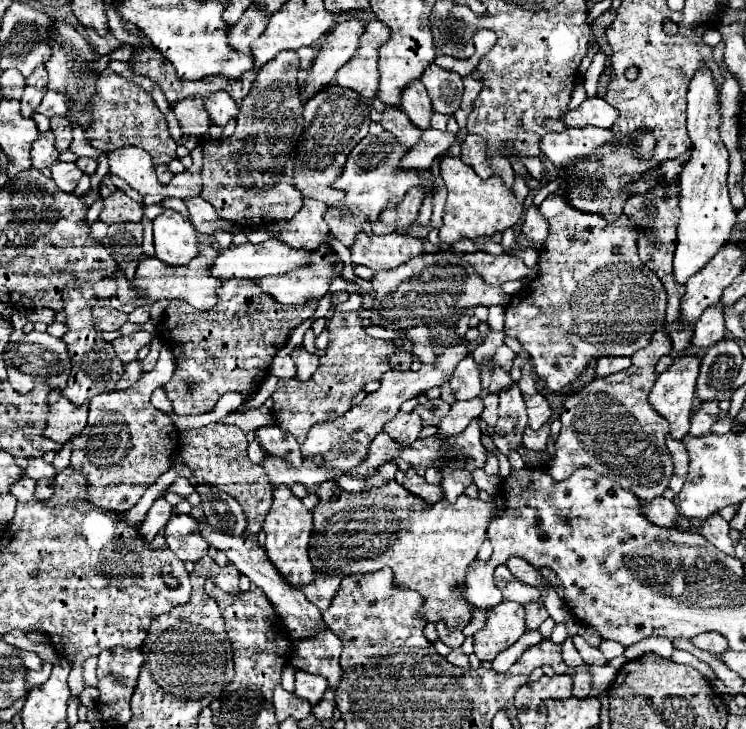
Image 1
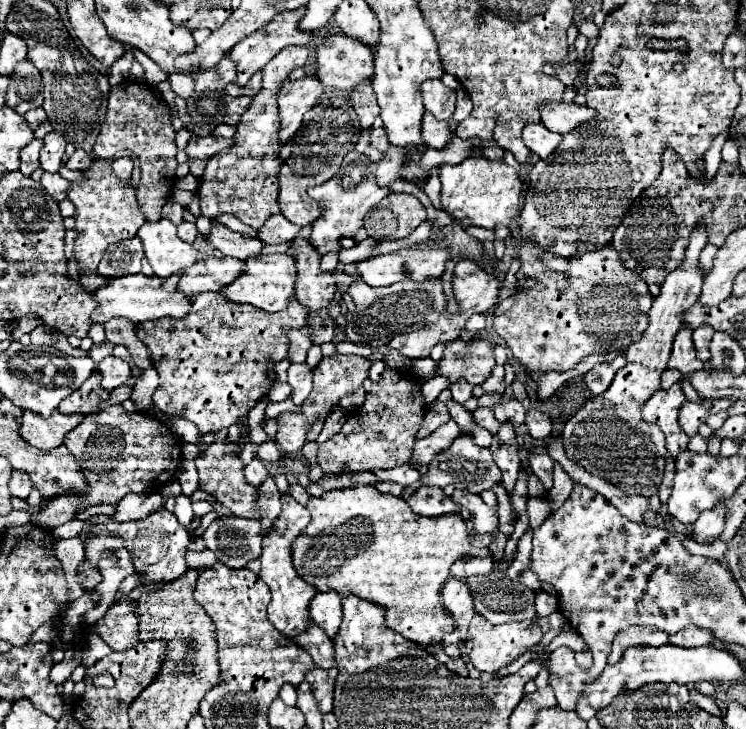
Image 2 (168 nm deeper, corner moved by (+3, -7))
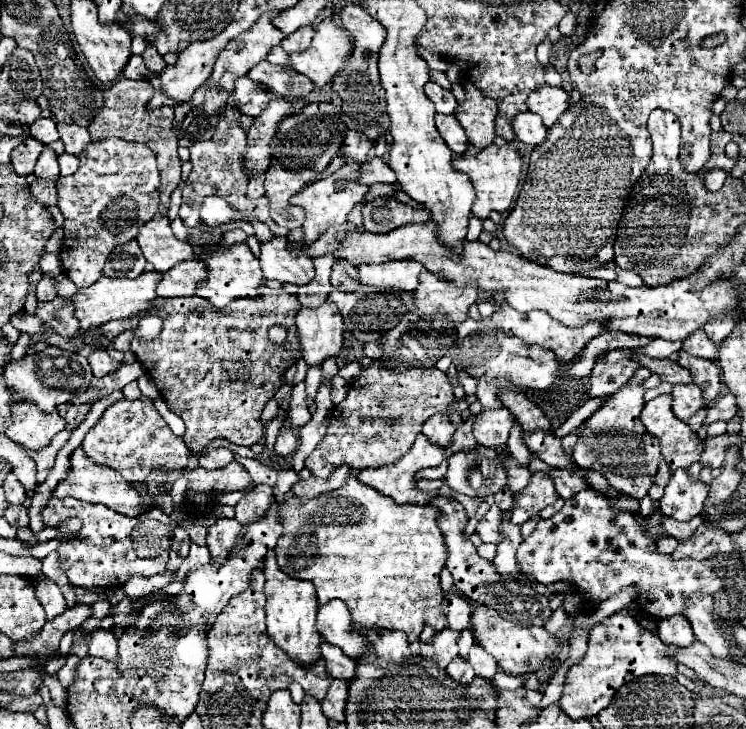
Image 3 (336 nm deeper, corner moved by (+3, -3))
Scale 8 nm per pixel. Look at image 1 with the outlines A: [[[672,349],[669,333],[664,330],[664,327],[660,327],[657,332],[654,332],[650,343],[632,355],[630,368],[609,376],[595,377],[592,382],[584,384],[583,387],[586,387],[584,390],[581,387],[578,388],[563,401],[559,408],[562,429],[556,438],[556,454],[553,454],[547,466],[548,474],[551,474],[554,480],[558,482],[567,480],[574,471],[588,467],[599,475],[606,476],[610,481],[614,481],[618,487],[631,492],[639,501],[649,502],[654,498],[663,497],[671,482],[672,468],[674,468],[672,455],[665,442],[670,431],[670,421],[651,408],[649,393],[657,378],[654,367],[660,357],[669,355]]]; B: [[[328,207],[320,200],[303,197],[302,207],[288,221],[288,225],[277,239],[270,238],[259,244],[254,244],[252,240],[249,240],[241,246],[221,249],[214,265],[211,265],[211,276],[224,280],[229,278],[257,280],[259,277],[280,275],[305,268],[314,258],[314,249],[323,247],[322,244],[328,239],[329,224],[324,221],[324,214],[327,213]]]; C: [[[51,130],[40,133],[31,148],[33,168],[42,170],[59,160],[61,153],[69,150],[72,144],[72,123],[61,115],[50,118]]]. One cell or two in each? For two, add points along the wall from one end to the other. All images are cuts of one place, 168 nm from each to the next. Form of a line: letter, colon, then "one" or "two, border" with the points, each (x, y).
A: one
B: two, border (277, 238), (293, 247), (313, 249)
C: two, border (51, 130), (54, 137), (54, 145), (61, 152)

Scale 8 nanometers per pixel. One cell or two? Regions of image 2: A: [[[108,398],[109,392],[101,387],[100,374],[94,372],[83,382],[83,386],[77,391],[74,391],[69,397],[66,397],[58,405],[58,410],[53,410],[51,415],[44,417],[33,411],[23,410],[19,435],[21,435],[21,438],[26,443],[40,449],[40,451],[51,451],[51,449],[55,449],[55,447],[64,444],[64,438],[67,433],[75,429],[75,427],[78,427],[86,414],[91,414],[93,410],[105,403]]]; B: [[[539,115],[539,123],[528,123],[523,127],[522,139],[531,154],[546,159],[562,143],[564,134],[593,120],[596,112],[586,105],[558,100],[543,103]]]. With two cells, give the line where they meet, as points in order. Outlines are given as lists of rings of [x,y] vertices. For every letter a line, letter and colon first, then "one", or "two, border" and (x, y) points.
A: two, border (58, 410), (65, 414), (80, 413), (84, 415)
B: two, border (539, 122), (542, 122), (551, 131), (563, 134)

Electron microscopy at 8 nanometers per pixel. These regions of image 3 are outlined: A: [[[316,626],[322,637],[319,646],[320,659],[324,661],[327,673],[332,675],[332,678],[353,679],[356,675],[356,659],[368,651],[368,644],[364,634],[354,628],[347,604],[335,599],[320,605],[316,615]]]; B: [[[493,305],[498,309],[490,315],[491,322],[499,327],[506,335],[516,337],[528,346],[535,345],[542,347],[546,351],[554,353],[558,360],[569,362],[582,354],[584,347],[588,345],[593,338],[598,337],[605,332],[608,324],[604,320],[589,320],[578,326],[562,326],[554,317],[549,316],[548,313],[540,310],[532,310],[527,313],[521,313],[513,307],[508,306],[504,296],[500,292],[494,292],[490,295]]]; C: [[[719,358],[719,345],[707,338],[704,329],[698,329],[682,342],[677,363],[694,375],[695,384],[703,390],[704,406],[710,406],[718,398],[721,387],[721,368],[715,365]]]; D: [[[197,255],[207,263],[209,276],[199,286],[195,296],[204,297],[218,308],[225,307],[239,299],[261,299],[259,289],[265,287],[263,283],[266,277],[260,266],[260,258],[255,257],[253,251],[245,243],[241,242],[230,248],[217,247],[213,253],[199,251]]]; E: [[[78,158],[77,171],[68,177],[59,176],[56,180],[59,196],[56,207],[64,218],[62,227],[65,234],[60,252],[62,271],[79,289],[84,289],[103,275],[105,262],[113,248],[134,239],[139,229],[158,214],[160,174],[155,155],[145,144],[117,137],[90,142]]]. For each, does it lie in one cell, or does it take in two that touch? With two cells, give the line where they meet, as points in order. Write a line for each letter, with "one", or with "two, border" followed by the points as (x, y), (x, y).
A: two, border (322, 640), (324, 639), (338, 646), (355, 660)
B: one
C: two, border (682, 350), (695, 357), (714, 361)
D: one
E: one

